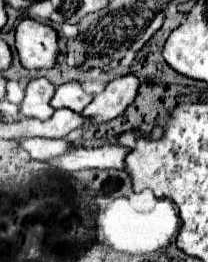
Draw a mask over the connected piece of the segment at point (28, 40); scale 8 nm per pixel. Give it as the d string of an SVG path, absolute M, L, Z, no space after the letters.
M24 18L16 26L16 48L24 68L54 68L60 56L58 32L38 20Z

